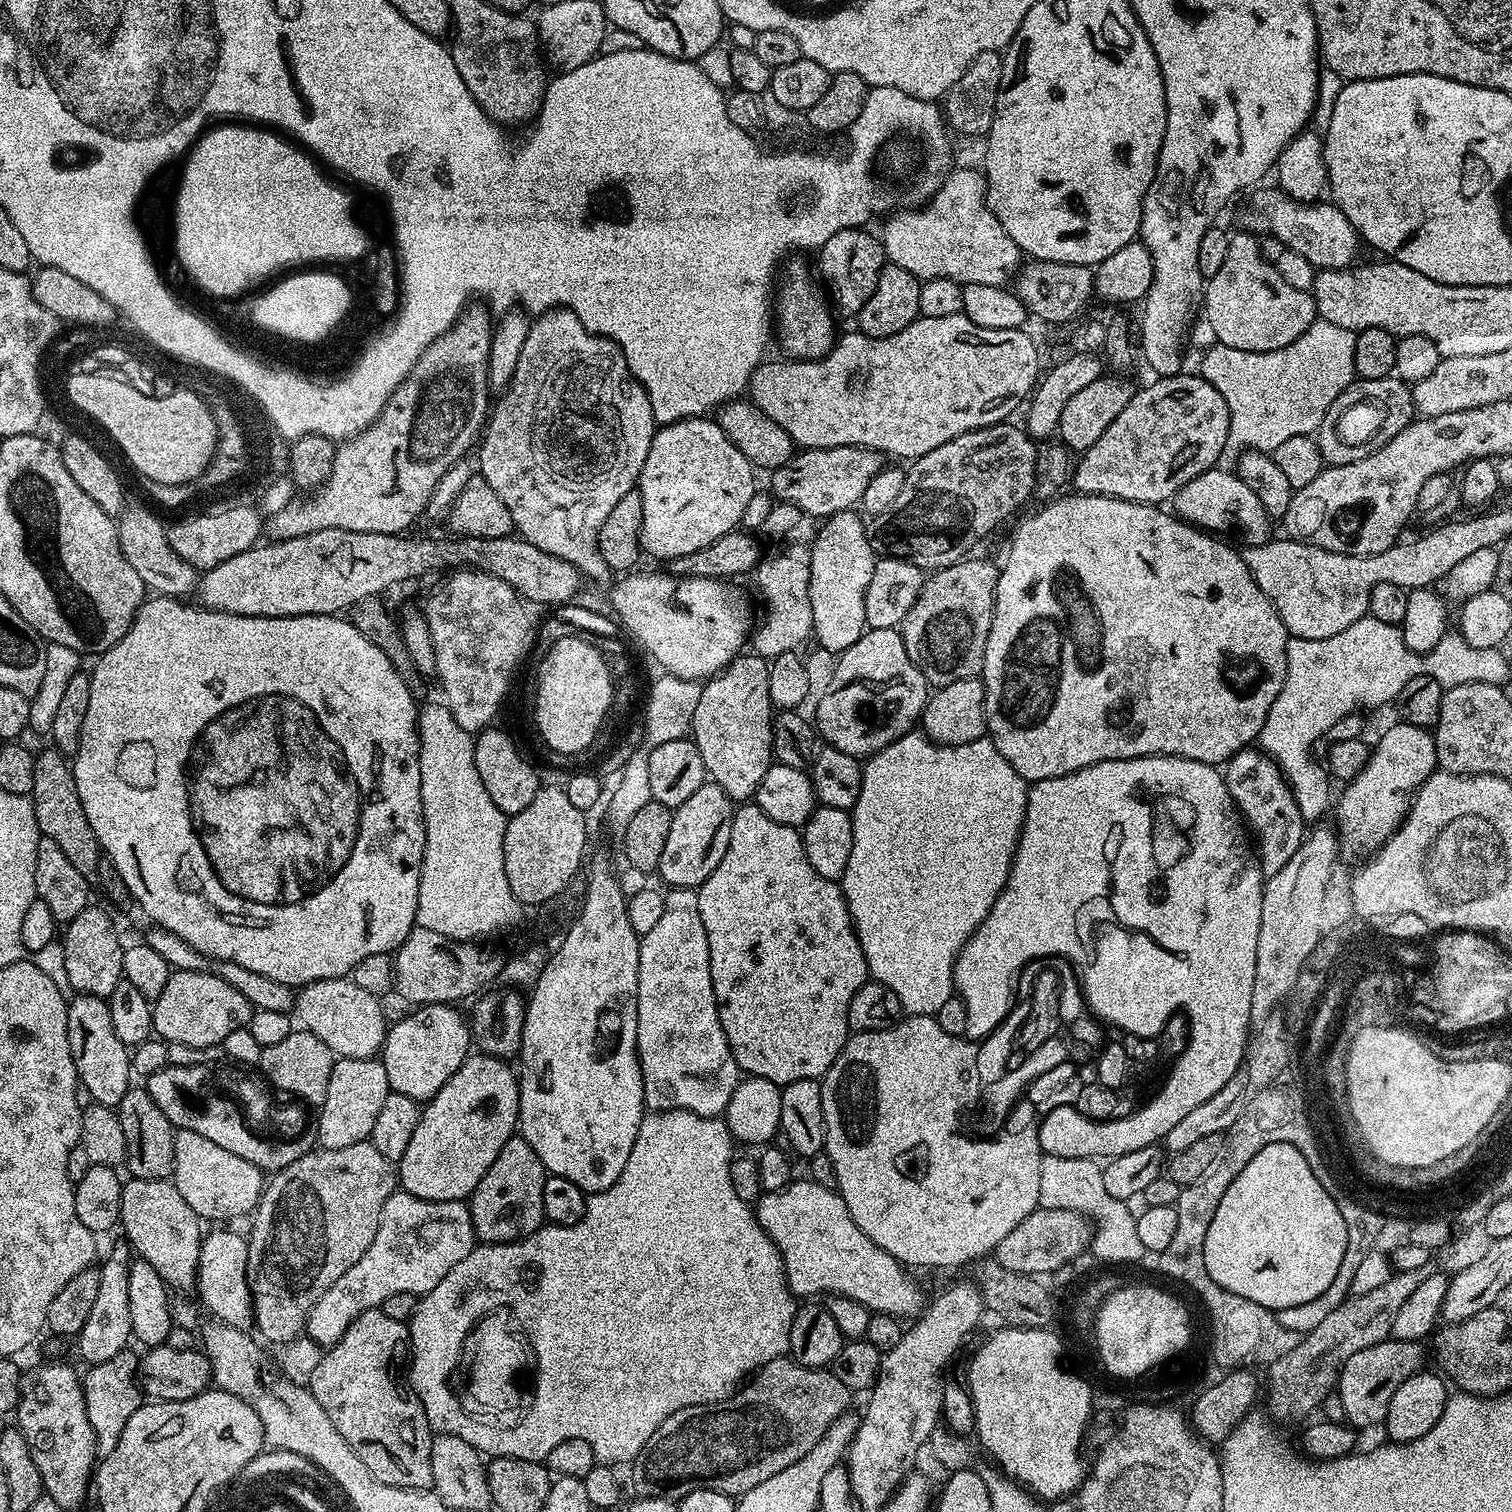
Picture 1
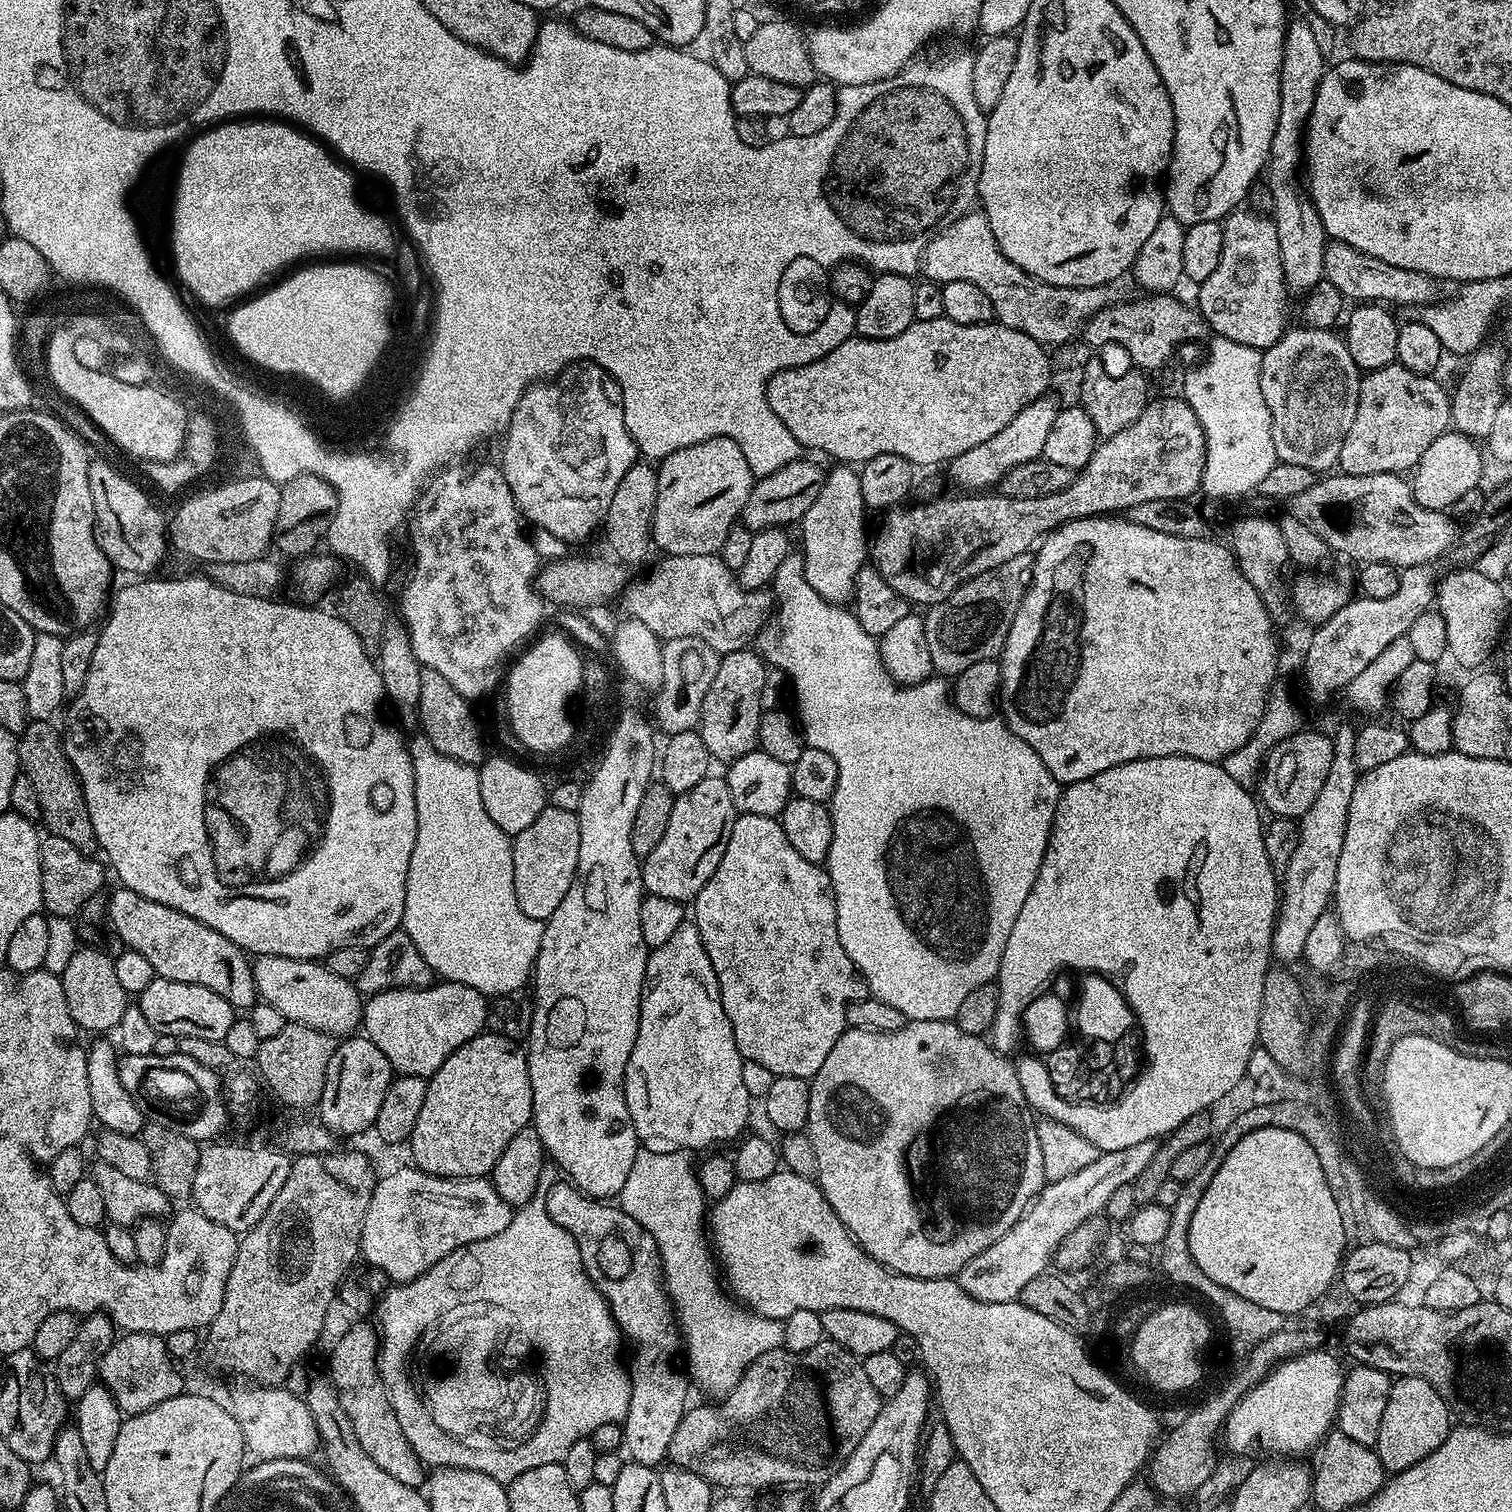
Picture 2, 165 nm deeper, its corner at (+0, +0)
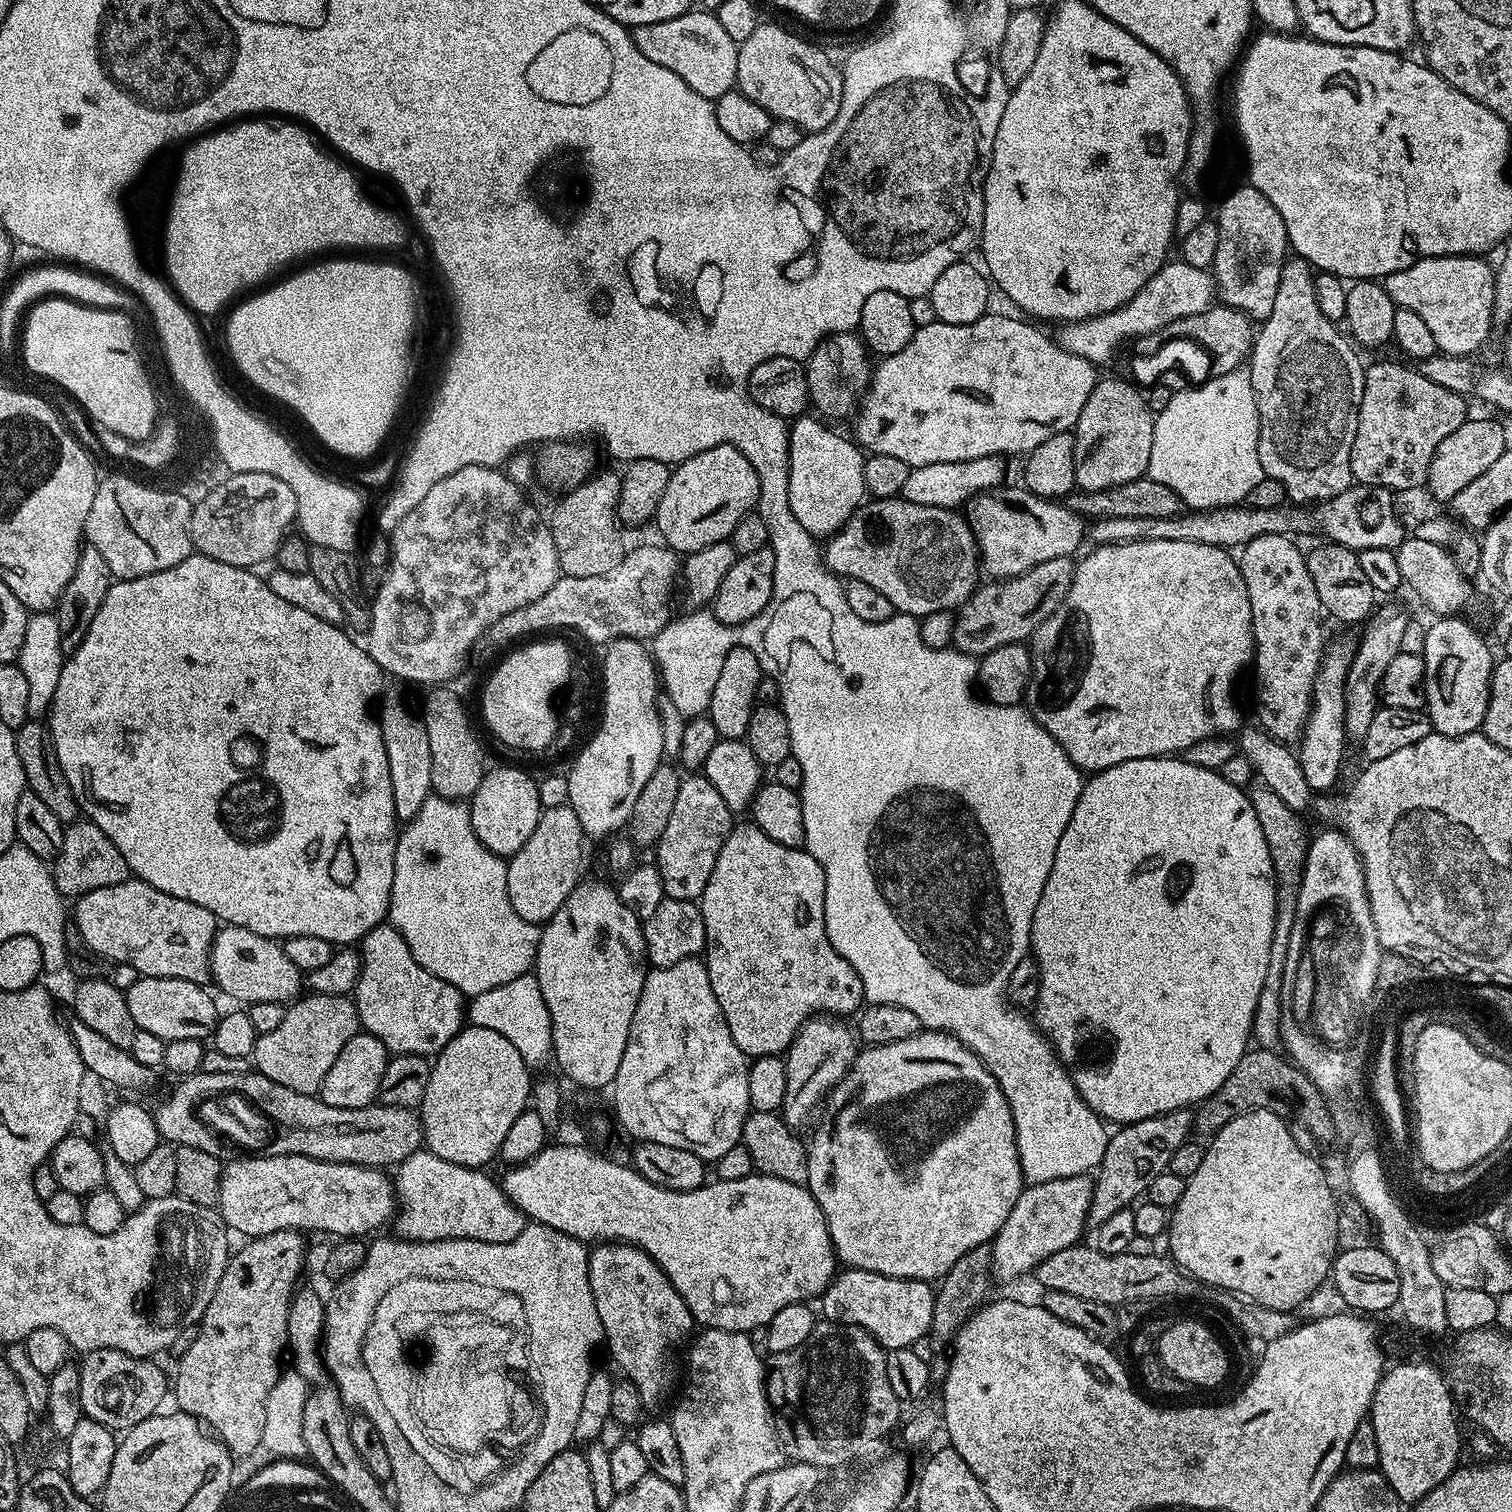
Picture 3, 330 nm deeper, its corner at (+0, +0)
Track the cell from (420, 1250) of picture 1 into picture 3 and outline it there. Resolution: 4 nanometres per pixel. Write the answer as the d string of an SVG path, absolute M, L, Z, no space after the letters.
M421 1150L410 1154L394 1172L398 1205L394 1217L395 1235L402 1240L453 1240L466 1238L478 1242L508 1243L522 1234L526 1217L510 1202L499 1183L479 1168L458 1166Z

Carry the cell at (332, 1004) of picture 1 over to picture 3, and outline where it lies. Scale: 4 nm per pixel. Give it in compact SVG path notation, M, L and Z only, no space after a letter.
M224 926L217 931L212 940L212 953L208 956L208 966L211 979L228 996L241 1000L241 1005L251 1006L258 1002L292 1002L301 995L302 973L290 958L286 958L283 947L273 937L254 934L245 928Z

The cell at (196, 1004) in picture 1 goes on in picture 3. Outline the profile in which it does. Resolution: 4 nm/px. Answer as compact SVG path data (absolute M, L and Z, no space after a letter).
M141 976L124 992L126 1006L130 1006L130 1018L134 1018L141 1032L158 1034L165 1042L178 1038L194 1038L204 1042L216 1028L218 1011L209 989L202 984L178 978L154 978Z

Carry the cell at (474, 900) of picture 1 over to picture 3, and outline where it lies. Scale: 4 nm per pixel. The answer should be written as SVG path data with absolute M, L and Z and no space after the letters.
M430 795L426 802L422 802L422 810L413 820L407 821L403 825L396 841L396 857L394 858L394 886L392 887L392 902L388 910L387 919L406 938L406 946L410 946L410 954L430 974L442 978L442 982L450 982L464 997L471 998L478 994L491 994L494 986L502 986L505 982L514 982L514 978L529 975L530 969L536 962L536 951L540 941L541 929L535 924L526 922L526 918L518 918L514 914L514 906L510 906L510 894L506 890L506 870L508 869L505 857L495 856L474 834L472 825L472 814L467 803L458 800L447 800L445 796Z

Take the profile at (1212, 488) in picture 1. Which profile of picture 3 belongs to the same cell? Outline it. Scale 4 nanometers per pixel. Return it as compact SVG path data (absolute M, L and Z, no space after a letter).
M1262 534L1238 552L1240 573L1246 582L1252 615L1254 669L1256 684L1260 687L1256 692L1256 716L1260 719L1257 721L1269 736L1281 742L1296 742L1302 736L1308 711L1311 710L1312 687L1315 676L1319 674L1320 660L1326 647L1325 617L1322 615L1318 590L1314 590L1314 578L1310 578L1305 553L1300 553L1299 546L1292 540L1295 539L1291 535Z

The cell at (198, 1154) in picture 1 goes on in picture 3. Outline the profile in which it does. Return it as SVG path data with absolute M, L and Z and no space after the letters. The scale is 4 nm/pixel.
M252 1154L249 1160L232 1160L223 1165L220 1174L220 1199L218 1201L218 1215L225 1225L233 1233L241 1232L244 1238L259 1238L266 1234L275 1232L287 1232L289 1230L305 1230L309 1228L312 1232L333 1232L336 1238L368 1238L371 1232L376 1232L384 1223L391 1221L396 1215L396 1189L387 1171L378 1168L367 1168L361 1164L335 1164L325 1160L315 1160L305 1156L270 1156L267 1154Z

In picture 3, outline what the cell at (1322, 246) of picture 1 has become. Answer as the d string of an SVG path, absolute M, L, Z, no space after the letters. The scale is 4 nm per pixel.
M1476 254L1426 256L1406 270L1383 277L1382 283L1397 308L1414 310L1430 326L1430 334L1434 334L1436 347L1443 355L1468 358L1494 331L1495 274L1493 265L1484 260Z

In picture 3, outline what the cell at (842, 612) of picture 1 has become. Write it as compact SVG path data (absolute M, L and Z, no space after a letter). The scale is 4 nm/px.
M808 415L795 417L788 429L790 498L786 508L792 511L796 519L793 521L799 528L817 538L827 538L865 503L863 468L866 456L855 443L850 444L842 433L827 428L832 426L823 419Z

